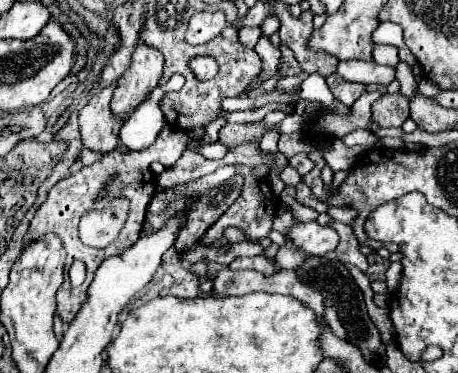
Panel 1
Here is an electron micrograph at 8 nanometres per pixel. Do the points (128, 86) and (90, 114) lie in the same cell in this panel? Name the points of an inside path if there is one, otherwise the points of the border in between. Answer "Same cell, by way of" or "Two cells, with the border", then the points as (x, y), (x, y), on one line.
Two cells, with the border (115, 85), (116, 89), (114, 90), (110, 102), (111, 113), (116, 120), (119, 120), (123, 123)

